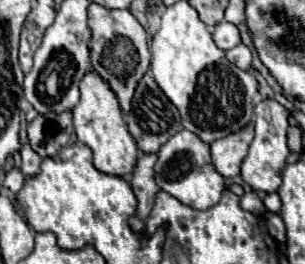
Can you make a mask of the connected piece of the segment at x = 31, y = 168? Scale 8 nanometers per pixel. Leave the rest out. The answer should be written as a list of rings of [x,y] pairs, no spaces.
[[[24,144],[22,148],[20,148],[20,154],[22,154],[22,172],[24,172],[24,176],[28,178],[28,176],[36,176],[38,174],[38,170],[40,170],[40,162],[42,162],[42,158],[30,148],[30,144]]]

